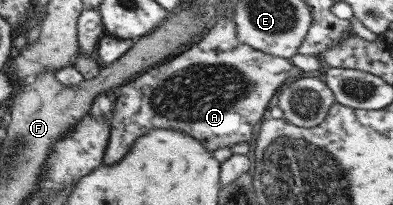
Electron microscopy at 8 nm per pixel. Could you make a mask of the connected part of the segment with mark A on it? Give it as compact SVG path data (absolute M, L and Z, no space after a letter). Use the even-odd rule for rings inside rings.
M220 17L211 24L197 43L184 52L122 84L113 108L113 132L103 165L120 164L122 158L130 152L134 140L154 128L185 132L201 140L210 152L239 142L248 142L252 138L254 124L260 122L264 108L268 108L268 102L276 94L276 90L283 86L286 80L296 79L300 74L301 70L296 68L290 59L272 56L238 42L232 19Z

